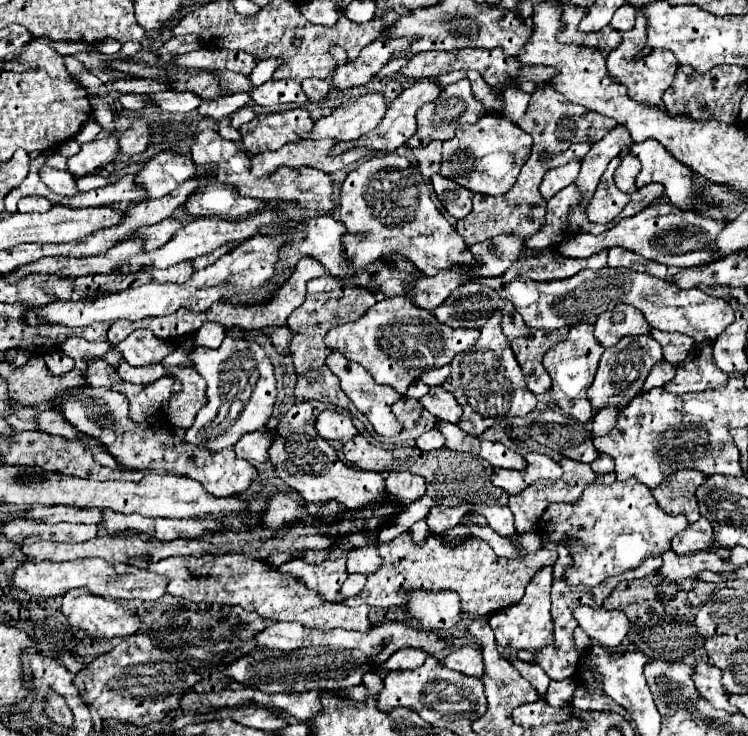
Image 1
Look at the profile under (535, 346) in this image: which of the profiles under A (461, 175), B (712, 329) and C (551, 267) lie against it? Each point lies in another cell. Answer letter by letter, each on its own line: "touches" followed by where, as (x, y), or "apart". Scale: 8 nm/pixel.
A: apart
B: touches (527, 323)
C: apart

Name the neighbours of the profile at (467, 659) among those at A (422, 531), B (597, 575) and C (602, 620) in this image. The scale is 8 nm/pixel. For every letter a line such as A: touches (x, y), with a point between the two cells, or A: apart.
A: apart
B: apart
C: apart

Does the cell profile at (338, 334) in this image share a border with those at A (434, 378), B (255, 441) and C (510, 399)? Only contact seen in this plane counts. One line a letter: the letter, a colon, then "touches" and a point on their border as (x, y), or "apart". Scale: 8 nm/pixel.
A: touches (434, 369)
B: apart
C: touches (466, 350)

